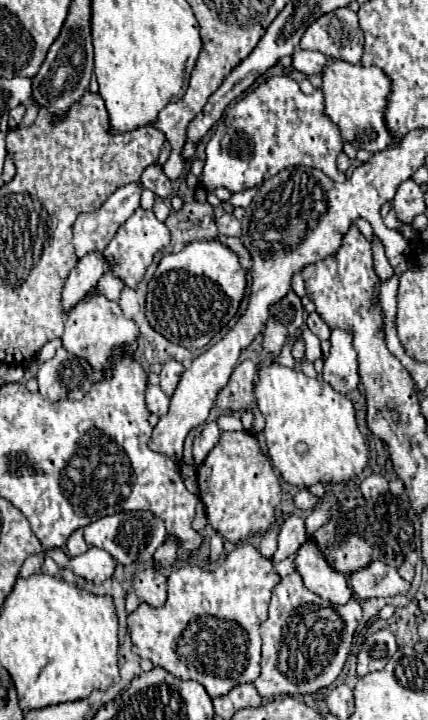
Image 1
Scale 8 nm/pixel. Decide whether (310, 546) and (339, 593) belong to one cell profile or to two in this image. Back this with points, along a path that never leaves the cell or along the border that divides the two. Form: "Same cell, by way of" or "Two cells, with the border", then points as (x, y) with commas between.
Same cell, by way of (316, 575)

